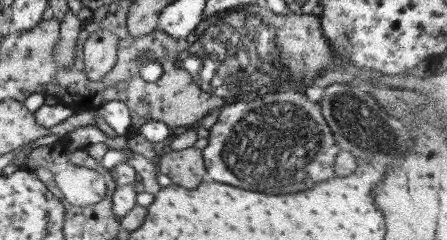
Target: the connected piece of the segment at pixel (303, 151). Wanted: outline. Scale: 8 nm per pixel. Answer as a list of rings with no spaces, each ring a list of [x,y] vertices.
[[[277,89],[250,102],[229,102],[220,111],[217,122],[209,129],[208,144],[201,150],[206,172],[216,182],[264,194],[292,194],[300,192],[302,188],[312,188],[320,180],[332,178],[334,161],[342,148],[334,140],[334,134],[321,111],[322,107],[309,101],[304,91],[291,89]]]

